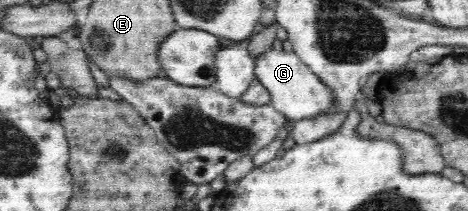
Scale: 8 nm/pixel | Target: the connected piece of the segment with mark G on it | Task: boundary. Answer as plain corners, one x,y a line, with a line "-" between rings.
273,48
254,59
256,78
269,91
270,104
290,122
328,114
337,105
337,94
326,86
294,51

